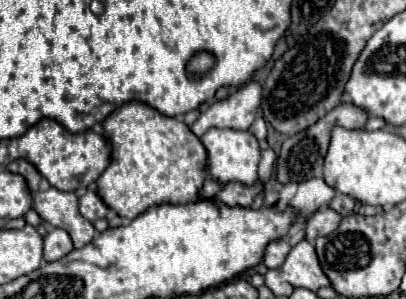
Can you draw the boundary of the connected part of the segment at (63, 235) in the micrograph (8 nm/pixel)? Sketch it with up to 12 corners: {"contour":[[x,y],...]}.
{"contour":[[64,229],[44,237],[44,261],[58,261],[72,249]]}

